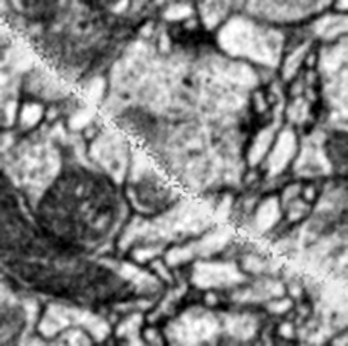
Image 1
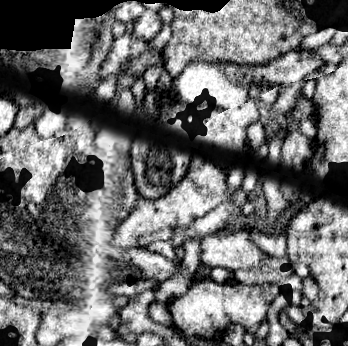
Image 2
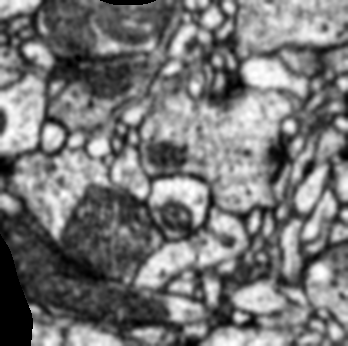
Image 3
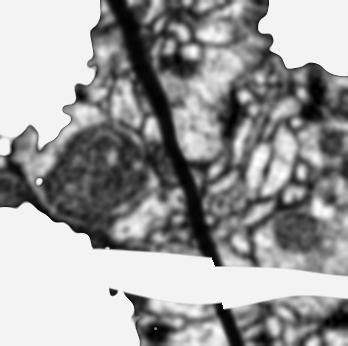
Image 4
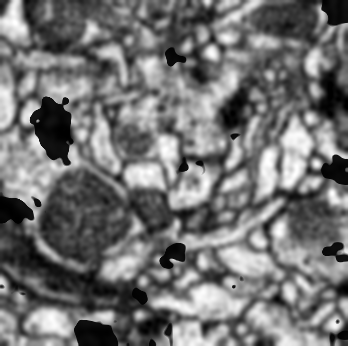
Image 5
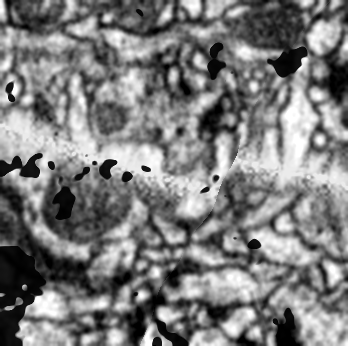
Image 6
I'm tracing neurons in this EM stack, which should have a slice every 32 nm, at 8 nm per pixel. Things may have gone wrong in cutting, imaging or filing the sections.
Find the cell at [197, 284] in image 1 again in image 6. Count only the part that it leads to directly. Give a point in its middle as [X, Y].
[280, 249]

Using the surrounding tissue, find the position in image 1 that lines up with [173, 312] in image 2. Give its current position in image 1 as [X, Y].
[165, 333]

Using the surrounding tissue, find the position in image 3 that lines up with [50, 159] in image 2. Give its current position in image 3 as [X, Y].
[71, 188]

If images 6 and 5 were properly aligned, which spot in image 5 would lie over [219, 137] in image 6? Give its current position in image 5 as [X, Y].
[233, 128]

